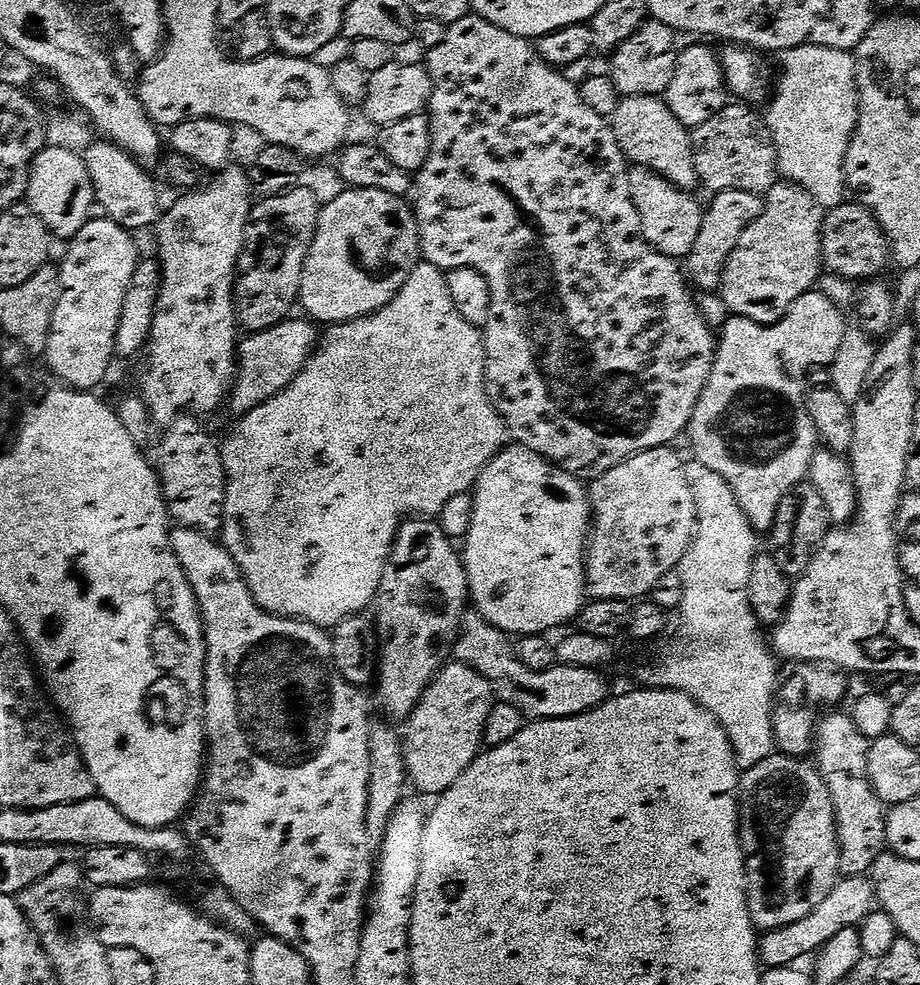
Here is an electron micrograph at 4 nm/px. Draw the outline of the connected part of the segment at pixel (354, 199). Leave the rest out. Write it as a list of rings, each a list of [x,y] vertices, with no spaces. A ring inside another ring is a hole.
[[[348,188],[343,190],[332,201],[325,203],[320,210],[318,218],[318,226],[316,233],[312,239],[312,245],[308,251],[308,257],[304,263],[302,270],[302,282],[300,283],[299,307],[305,308],[307,315],[313,321],[319,322],[324,326],[333,324],[345,324],[347,320],[357,320],[360,316],[369,316],[371,312],[376,312],[382,306],[386,306],[398,294],[398,290],[408,281],[408,276],[416,269],[416,265],[421,263],[420,255],[420,231],[418,230],[418,222],[416,221],[416,213],[412,211],[407,199],[395,196],[394,194],[386,194],[382,190],[366,190],[365,188]]]

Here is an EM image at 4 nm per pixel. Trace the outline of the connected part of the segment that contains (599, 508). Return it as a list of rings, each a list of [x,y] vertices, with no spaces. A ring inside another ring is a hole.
[[[665,446],[640,452],[628,460],[623,460],[618,466],[606,470],[601,476],[597,476],[591,481],[588,488],[588,498],[592,501],[592,527],[586,545],[586,559],[584,562],[586,592],[591,599],[639,601],[654,590],[658,578],[663,578],[664,575],[679,569],[680,560],[687,554],[688,548],[692,545],[692,537],[696,534],[696,507],[694,506],[694,494],[690,494],[690,482],[686,482],[685,457],[680,457],[674,449],[675,447]]]

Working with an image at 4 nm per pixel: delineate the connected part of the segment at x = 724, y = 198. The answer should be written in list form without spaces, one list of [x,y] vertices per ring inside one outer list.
[[[726,190],[717,192],[711,197],[712,205],[704,208],[702,230],[698,230],[698,238],[694,242],[694,250],[686,258],[686,276],[693,289],[704,294],[719,293],[722,274],[726,270],[726,262],[730,254],[734,254],[734,246],[738,246],[738,238],[742,238],[742,230],[758,218],[764,209],[764,196],[750,194],[746,190]]]

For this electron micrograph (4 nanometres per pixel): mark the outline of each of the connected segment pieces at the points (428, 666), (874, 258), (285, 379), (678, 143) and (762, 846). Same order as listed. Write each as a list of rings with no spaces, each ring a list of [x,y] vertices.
[[[409,518],[401,524],[400,529],[396,531],[396,541],[392,543],[392,552],[388,555],[388,565],[382,574],[382,582],[380,583],[380,591],[378,599],[375,601],[376,616],[374,615],[374,627],[376,629],[376,638],[378,641],[378,685],[380,684],[380,704],[384,707],[384,712],[393,721],[407,721],[408,715],[418,706],[418,702],[422,698],[422,694],[432,684],[432,679],[436,673],[444,667],[449,659],[450,653],[456,645],[456,640],[460,636],[461,624],[464,620],[466,609],[470,604],[470,593],[468,590],[468,575],[464,569],[464,561],[461,553],[458,551],[454,540],[447,536],[441,530],[439,523],[432,518]]]
[[[845,202],[825,211],[820,258],[825,273],[853,282],[872,282],[883,277],[880,275],[890,265],[888,236],[869,208],[859,202]]]
[[[289,318],[261,332],[249,332],[239,341],[236,379],[232,381],[230,393],[230,408],[232,404],[236,418],[247,416],[258,406],[270,402],[270,398],[282,394],[317,351],[321,329],[311,319],[303,319]]]
[[[626,96],[610,117],[612,133],[629,165],[650,168],[681,190],[697,187],[696,167],[692,153],[692,133],[670,114],[663,98],[658,96]]]
[[[783,754],[767,756],[740,777],[740,845],[744,851],[744,883],[752,923],[760,930],[802,922],[814,906],[830,894],[840,876],[840,847],[836,837],[836,815],[830,790],[819,771],[807,759]]]

